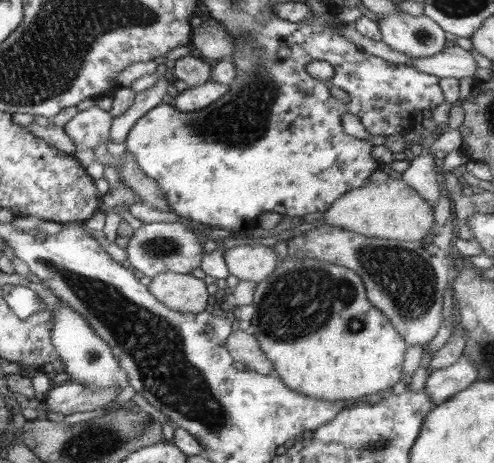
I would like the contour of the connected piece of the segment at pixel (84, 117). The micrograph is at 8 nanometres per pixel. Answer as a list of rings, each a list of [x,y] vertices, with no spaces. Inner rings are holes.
[[[99,106],[80,112],[64,125],[64,132],[74,141],[77,148],[96,148],[108,143],[112,136],[113,114]]]

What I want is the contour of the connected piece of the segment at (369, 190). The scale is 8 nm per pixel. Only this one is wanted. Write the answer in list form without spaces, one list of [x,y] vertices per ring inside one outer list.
[[[393,179],[381,184],[370,183],[361,189],[343,194],[334,205],[324,211],[322,222],[328,226],[342,227],[368,238],[416,242],[422,241],[434,224],[432,206],[404,179]]]

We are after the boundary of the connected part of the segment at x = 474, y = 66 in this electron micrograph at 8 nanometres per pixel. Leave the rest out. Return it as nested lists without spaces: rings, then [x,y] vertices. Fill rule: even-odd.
[[[453,42],[435,56],[413,59],[411,66],[423,73],[438,76],[439,79],[474,77],[478,70],[478,64],[471,52]]]

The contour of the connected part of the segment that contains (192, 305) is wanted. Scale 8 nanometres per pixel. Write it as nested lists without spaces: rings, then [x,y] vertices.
[[[166,271],[157,274],[150,284],[150,290],[158,302],[165,303],[184,313],[200,314],[208,306],[206,282],[190,274],[176,274]]]

